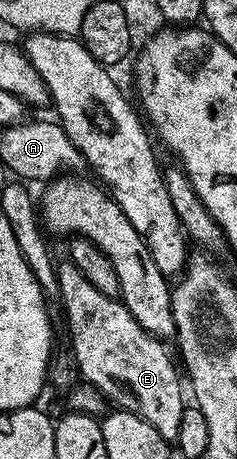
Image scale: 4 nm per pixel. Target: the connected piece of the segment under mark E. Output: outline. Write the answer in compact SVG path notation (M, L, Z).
M68 259L57 263L58 296L65 305L69 335L71 337L71 357L78 374L96 388L112 404L124 411L143 417L148 424L158 430L159 435L170 443L176 442L179 435L180 418L183 417L187 403L183 401L183 389L177 369L167 353L166 344L153 336L131 316L129 308L122 300L103 294L96 289L75 268Z

